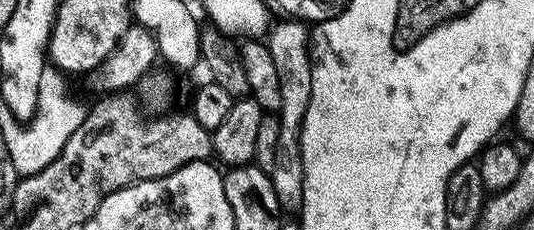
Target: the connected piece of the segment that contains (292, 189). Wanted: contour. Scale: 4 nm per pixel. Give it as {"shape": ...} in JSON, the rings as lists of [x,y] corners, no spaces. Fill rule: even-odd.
{"shape":[[[286,17],[269,28],[264,42],[266,48],[272,53],[272,61],[276,65],[276,73],[280,77],[280,105],[281,109],[276,113],[280,125],[280,141],[276,141],[276,162],[268,172],[272,181],[272,189],[278,198],[278,206],[283,212],[297,212],[302,205],[304,197],[304,165],[302,164],[302,122],[304,113],[308,113],[308,101],[312,97],[312,65],[310,64],[310,44],[312,42],[312,31],[303,20]]]}

